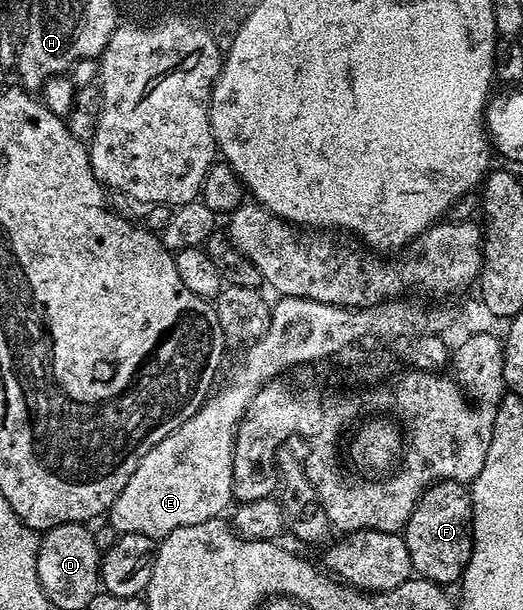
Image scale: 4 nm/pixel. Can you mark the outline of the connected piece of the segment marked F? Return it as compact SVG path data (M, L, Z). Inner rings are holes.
M438 481L428 486L410 519L405 523L402 536L406 543L406 551L410 551L410 563L415 576L424 577L427 581L435 581L441 587L455 586L464 576L466 563L470 563L472 554L472 495L459 481Z

